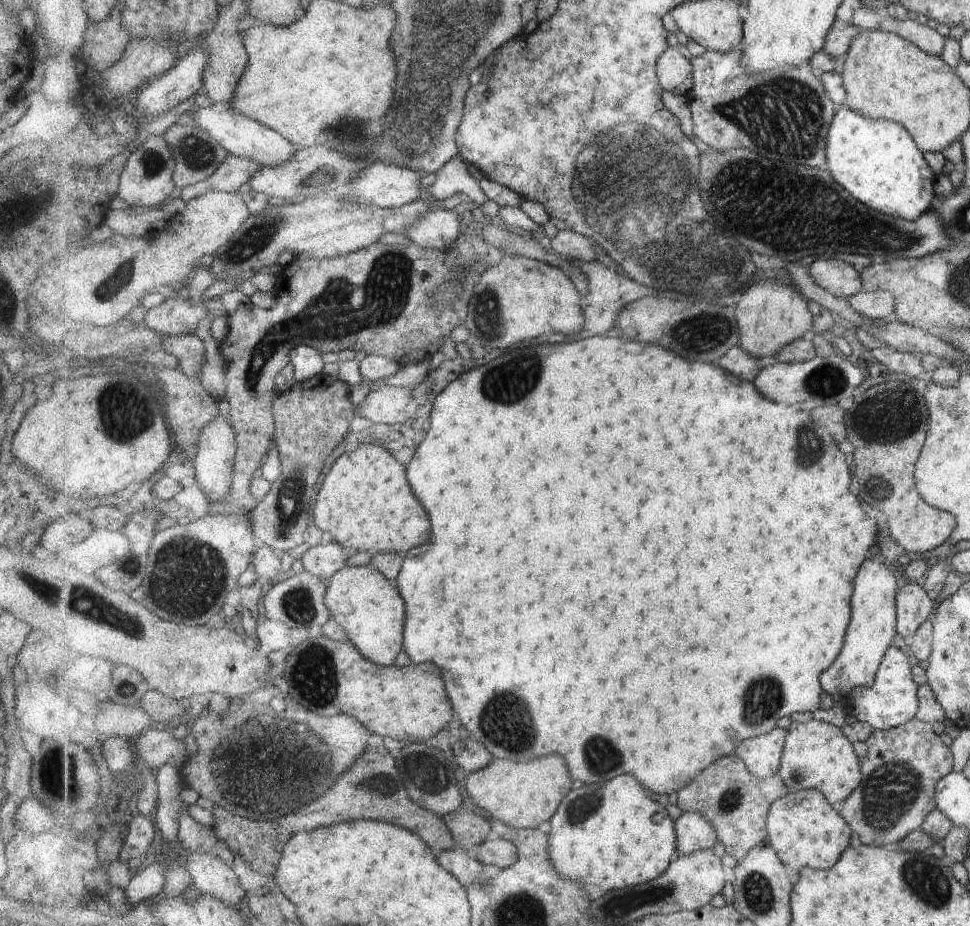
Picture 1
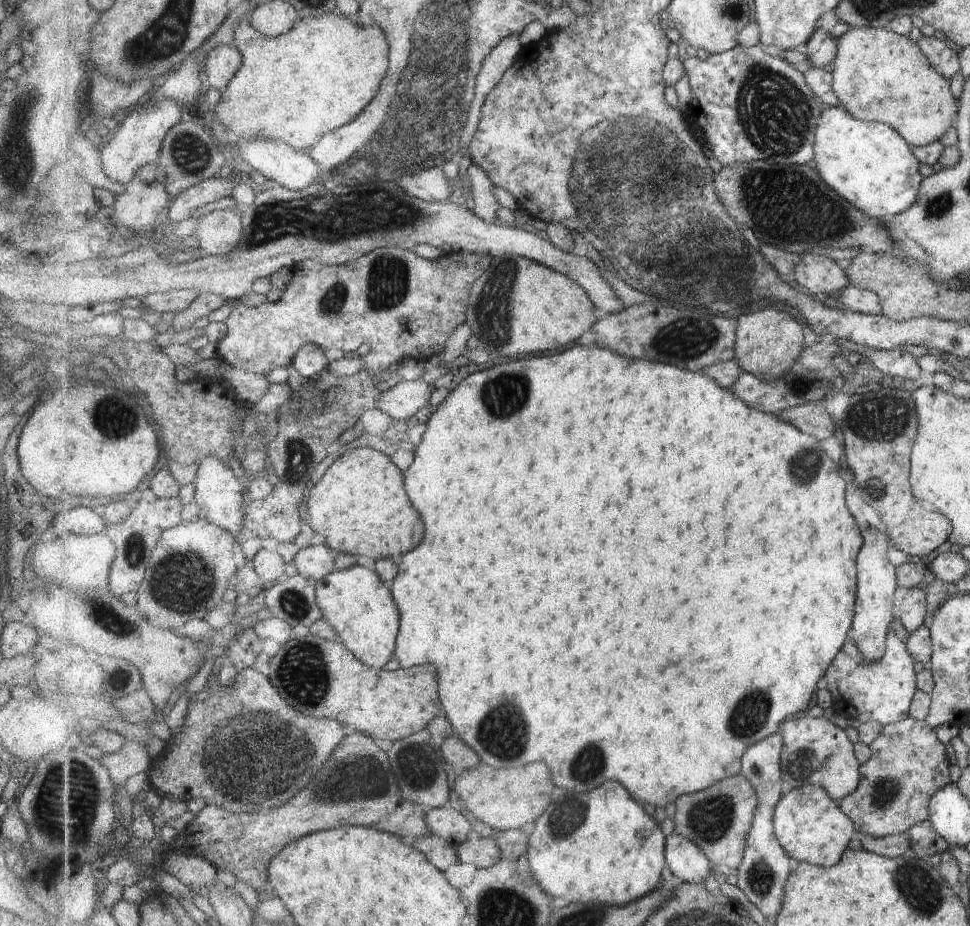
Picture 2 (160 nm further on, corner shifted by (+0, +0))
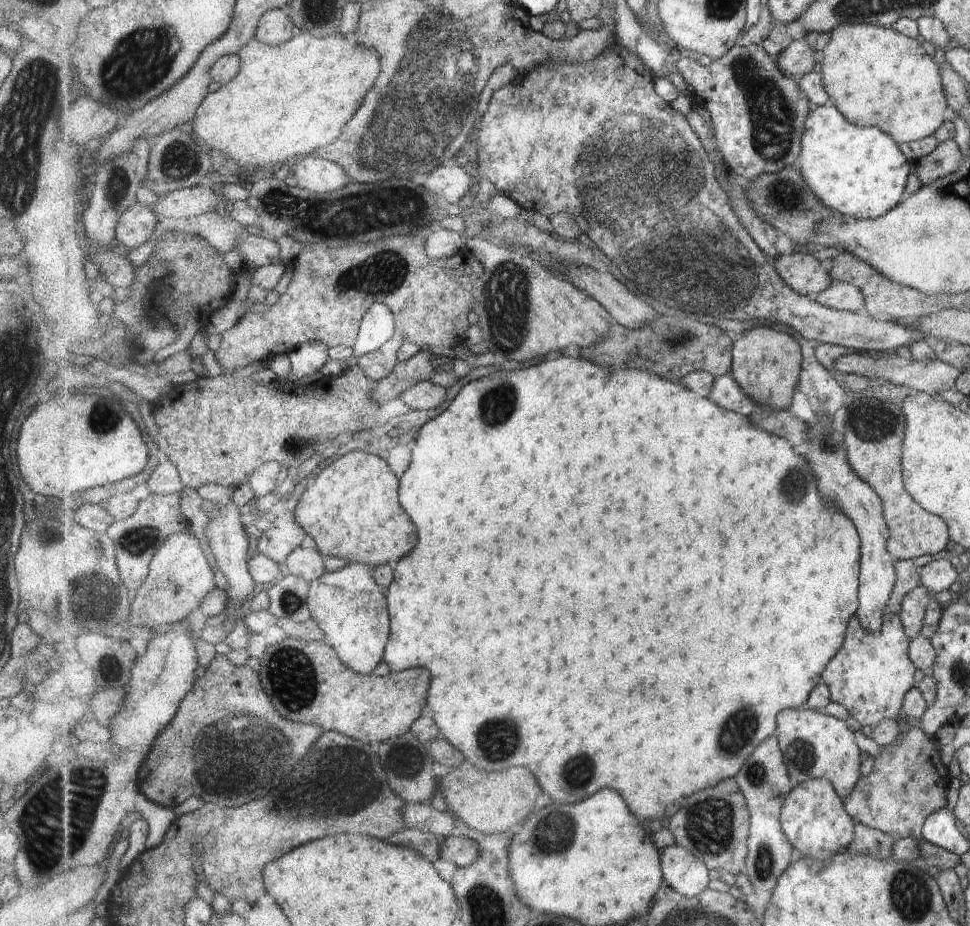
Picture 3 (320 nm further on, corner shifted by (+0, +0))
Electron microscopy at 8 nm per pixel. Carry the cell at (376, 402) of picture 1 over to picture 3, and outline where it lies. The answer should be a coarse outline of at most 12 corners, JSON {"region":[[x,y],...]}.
{"region":[[421,381],[401,399],[413,411],[435,410],[448,389]]}

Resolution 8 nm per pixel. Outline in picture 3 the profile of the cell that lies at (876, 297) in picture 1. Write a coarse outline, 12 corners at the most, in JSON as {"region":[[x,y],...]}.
{"region":[[835,281],[809,297],[840,311],[864,313],[857,287]]}

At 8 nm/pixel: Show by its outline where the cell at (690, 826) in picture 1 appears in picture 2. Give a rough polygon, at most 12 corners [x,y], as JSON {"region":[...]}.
{"region":[[675,832],[666,840],[666,861],[683,883],[703,885],[712,862]]}

